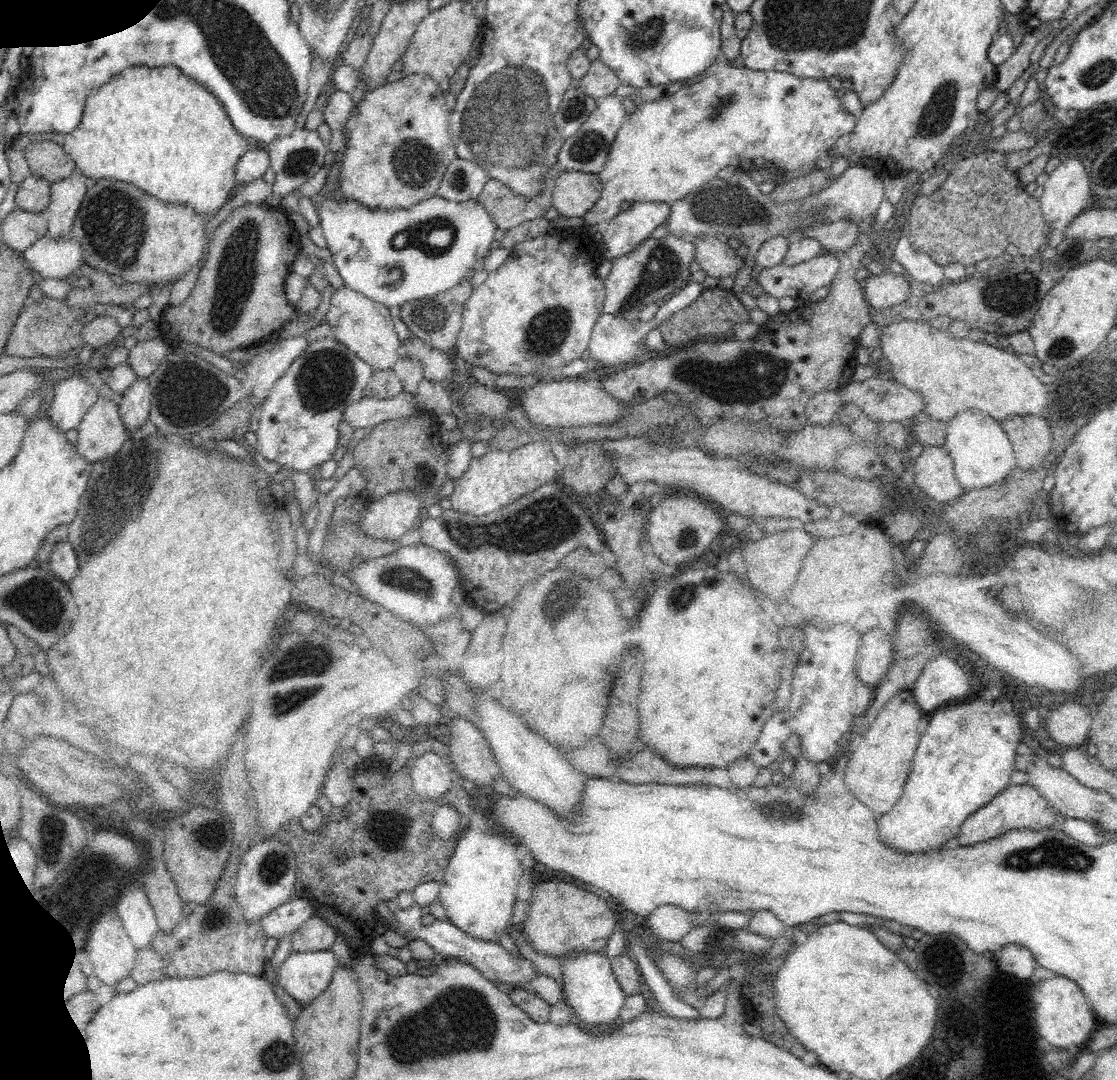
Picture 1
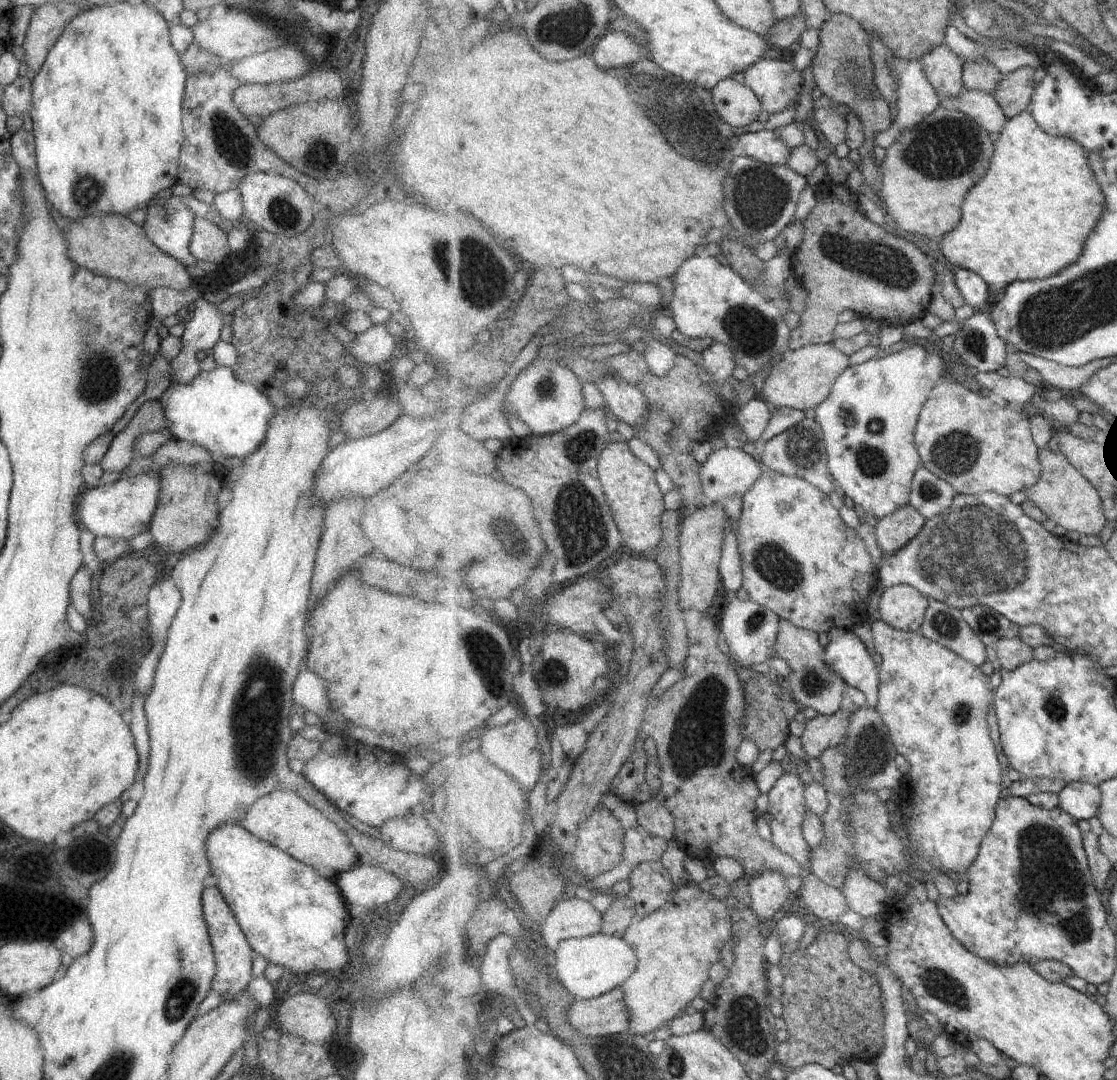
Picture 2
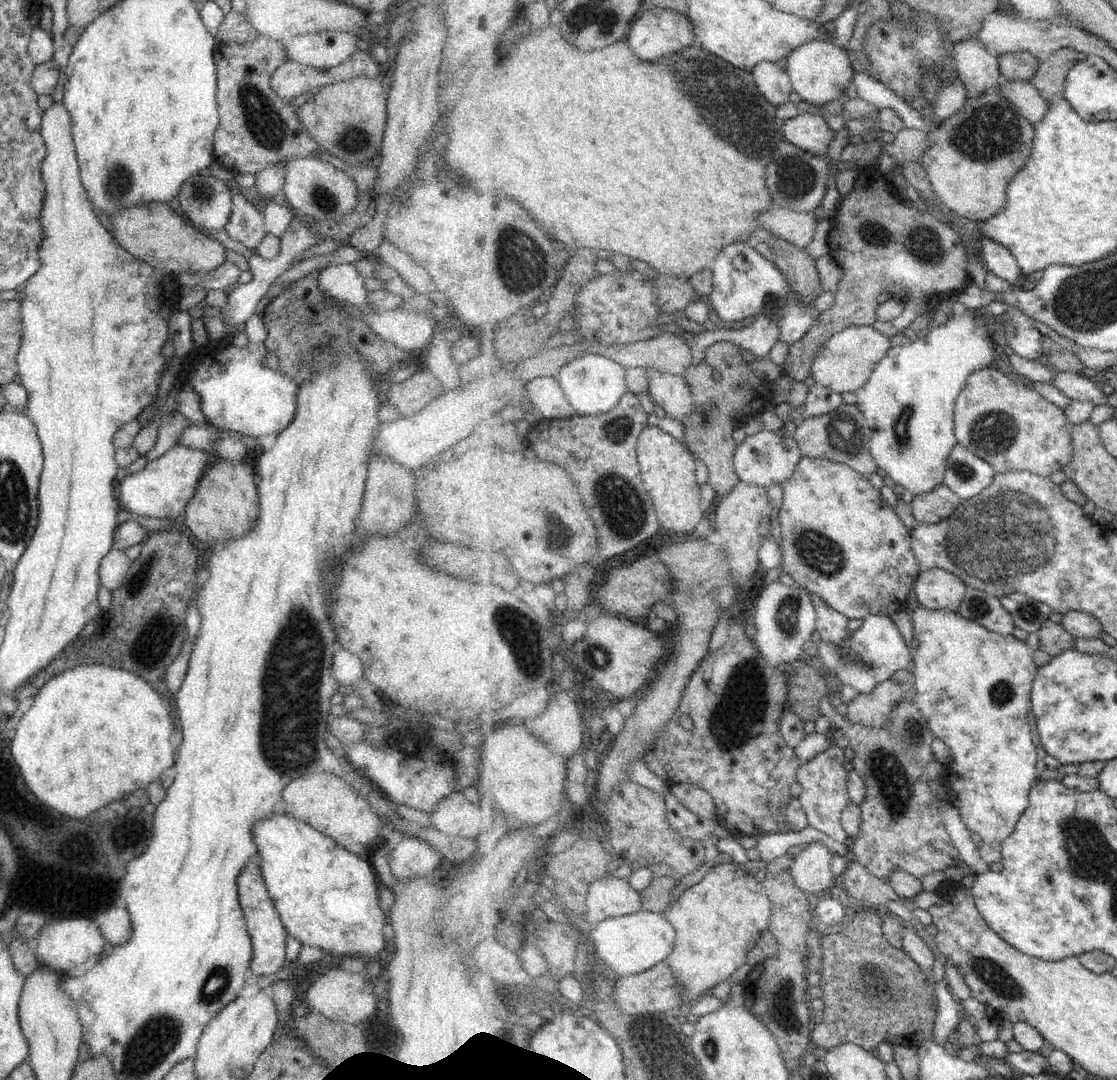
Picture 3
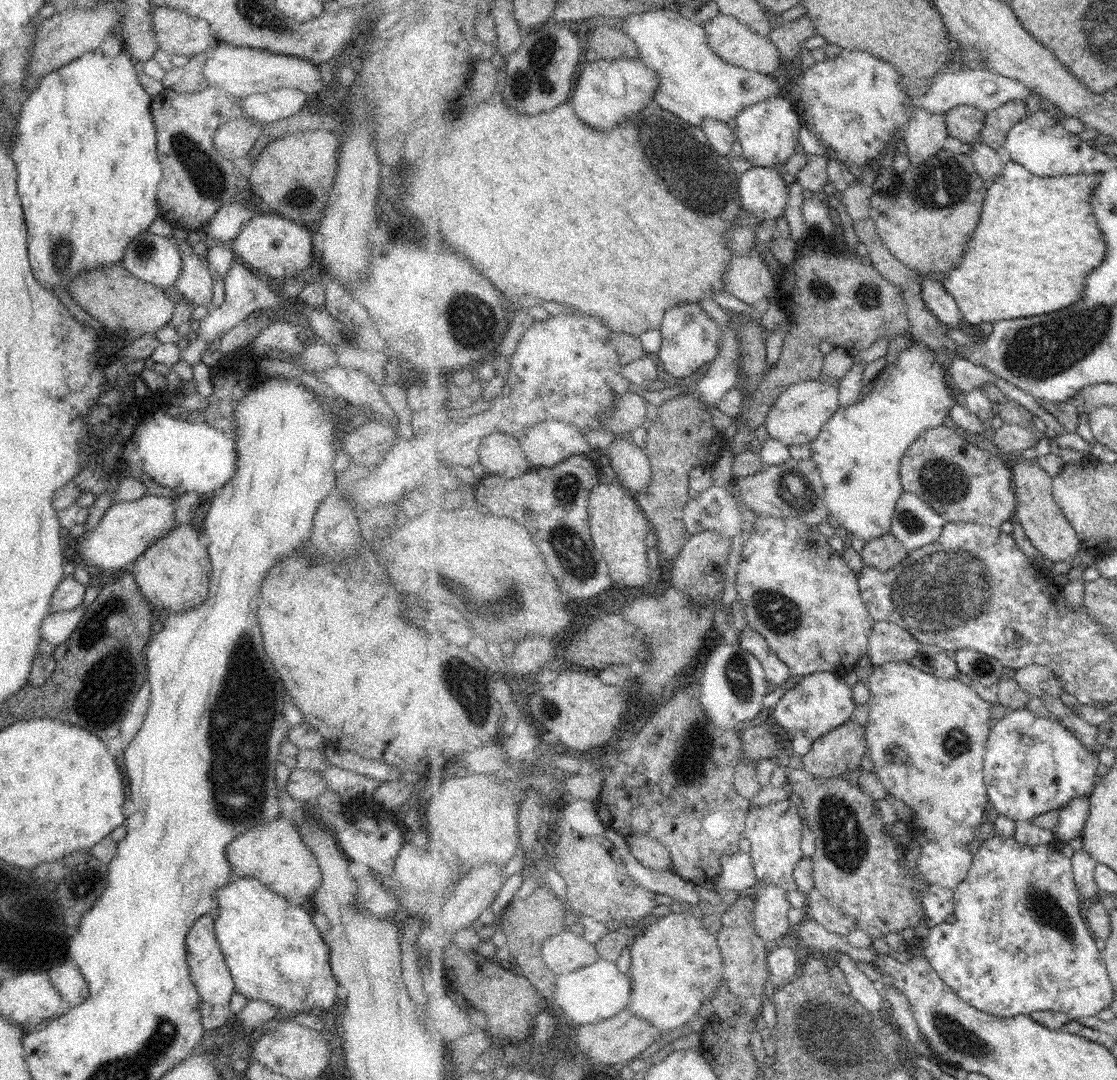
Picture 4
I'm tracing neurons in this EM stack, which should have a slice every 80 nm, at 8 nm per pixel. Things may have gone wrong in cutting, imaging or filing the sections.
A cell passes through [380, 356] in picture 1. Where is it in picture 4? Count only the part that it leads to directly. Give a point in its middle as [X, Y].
[802, 412]

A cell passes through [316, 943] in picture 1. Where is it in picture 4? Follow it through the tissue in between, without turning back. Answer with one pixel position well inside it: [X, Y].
[194, 284]

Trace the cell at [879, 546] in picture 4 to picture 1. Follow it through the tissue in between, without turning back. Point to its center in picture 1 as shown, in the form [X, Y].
[508, 208]

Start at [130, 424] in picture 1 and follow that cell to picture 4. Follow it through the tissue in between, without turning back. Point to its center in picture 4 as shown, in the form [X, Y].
[764, 193]

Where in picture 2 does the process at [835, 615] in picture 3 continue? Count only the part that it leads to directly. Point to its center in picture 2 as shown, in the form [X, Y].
[816, 685]

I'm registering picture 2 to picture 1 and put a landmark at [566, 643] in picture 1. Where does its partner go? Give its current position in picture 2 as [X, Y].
[456, 532]

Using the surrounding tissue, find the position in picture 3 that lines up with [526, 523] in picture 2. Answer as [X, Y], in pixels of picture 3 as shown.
[560, 504]

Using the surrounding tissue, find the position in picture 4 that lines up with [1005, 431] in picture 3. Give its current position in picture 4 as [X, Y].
[950, 482]

